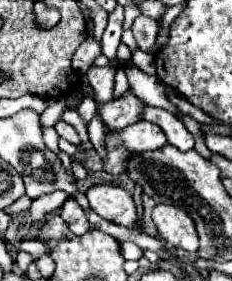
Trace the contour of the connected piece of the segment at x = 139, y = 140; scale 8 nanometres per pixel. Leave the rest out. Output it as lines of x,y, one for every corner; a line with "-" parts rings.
133,123
125,129
111,131
105,135
105,147
107,147
107,157
103,161
103,171
119,177
127,173
125,163
129,157
145,151
157,151
167,143
165,135
161,135
159,127
153,123

